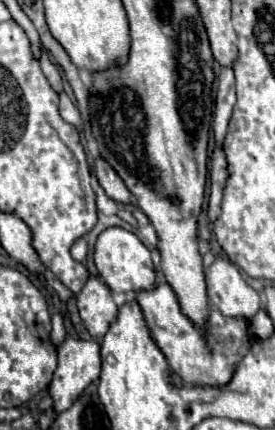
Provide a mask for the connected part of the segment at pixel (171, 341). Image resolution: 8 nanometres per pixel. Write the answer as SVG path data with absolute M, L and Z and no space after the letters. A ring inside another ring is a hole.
M158 283L154 289L150 289L150 295L140 291L136 301L142 307L152 337L166 355L168 365L182 377L184 383L194 387L224 387L230 383L238 363L242 361L242 355L246 355L252 345L246 319L230 319L210 307L206 329L200 329L182 313L178 297L168 283Z

